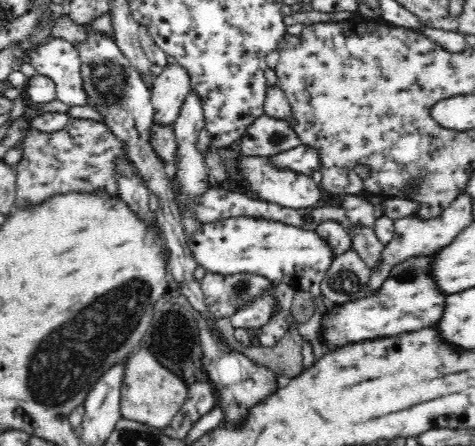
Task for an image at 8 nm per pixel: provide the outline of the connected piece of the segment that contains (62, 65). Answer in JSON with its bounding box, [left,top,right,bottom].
[26,38,89,107]

